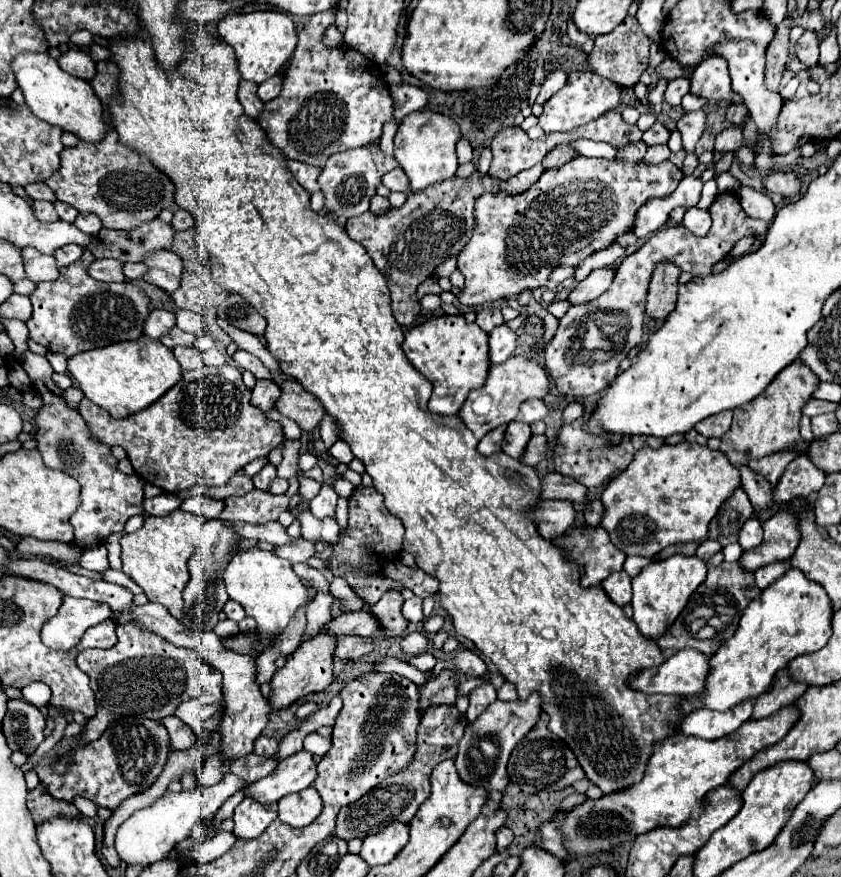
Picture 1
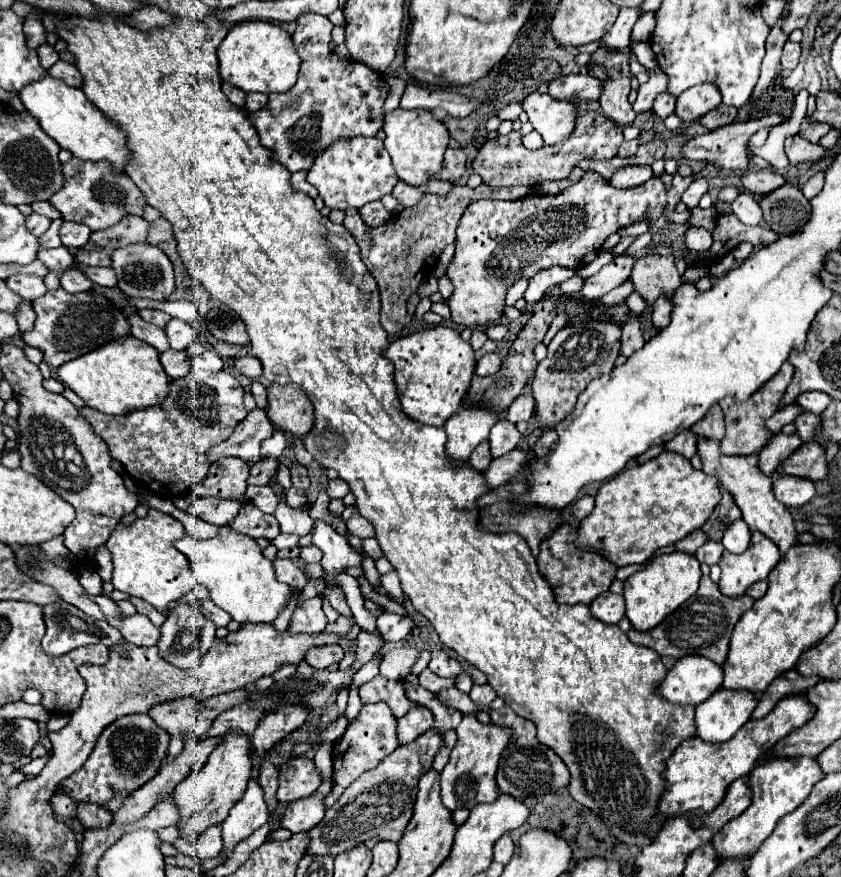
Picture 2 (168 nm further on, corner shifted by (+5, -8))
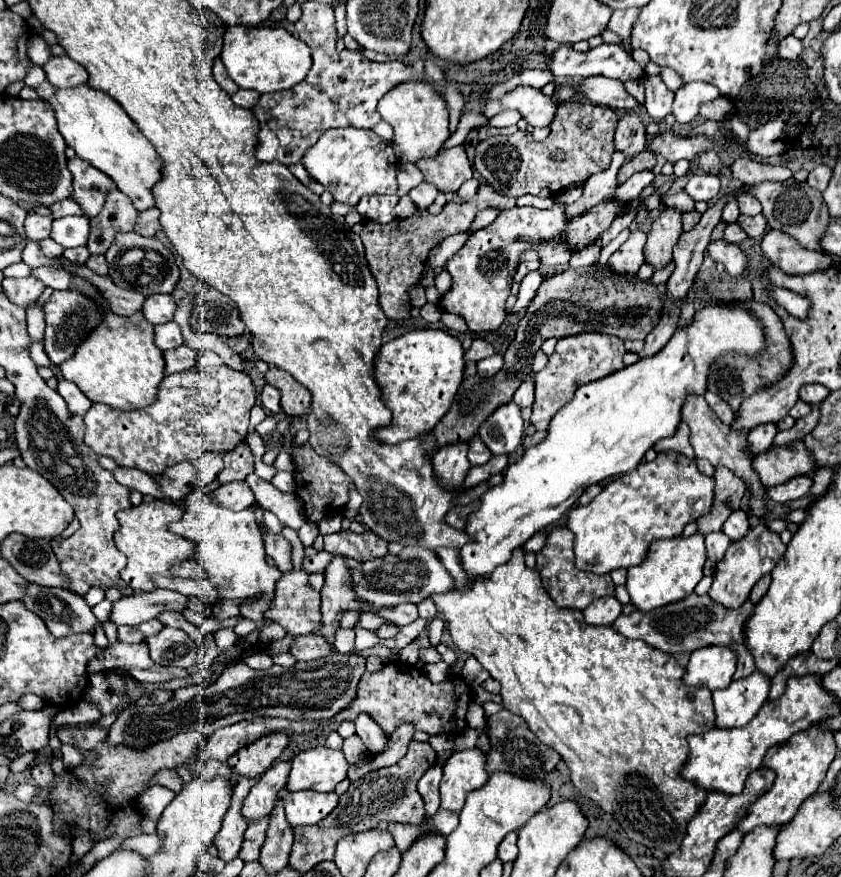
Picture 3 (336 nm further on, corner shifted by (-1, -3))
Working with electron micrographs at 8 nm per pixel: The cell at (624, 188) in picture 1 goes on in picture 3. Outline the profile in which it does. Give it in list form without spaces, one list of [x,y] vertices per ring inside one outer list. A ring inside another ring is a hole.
[[[606,199],[576,217],[568,217],[564,205],[554,205],[552,209],[514,207],[500,211],[486,229],[472,233],[464,247],[446,263],[446,269],[450,271],[454,283],[452,289],[440,299],[440,307],[464,317],[470,331],[496,331],[506,319],[506,299],[510,295],[512,277],[520,265],[520,255],[524,251],[534,249],[536,243],[550,243],[556,239],[572,253],[578,253],[596,243],[612,225],[612,221],[624,213],[626,207],[628,203]]]

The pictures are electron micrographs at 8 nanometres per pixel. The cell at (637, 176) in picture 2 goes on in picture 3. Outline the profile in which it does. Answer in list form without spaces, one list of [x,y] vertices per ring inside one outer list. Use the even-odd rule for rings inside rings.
[[[642,171],[642,173],[634,173],[634,177],[630,177],[628,181],[624,181],[618,189],[616,189],[616,199],[620,201],[632,201],[640,195],[640,191],[650,185],[654,181],[654,173],[652,171]]]

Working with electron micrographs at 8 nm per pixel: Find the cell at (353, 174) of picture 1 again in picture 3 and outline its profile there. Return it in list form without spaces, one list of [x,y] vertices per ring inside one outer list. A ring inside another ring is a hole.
[[[356,127],[328,129],[326,133],[322,133],[318,143],[306,151],[302,165],[318,183],[324,185],[326,191],[334,195],[336,201],[352,207],[366,195],[398,193],[396,181],[398,161],[392,143],[378,137],[372,129],[356,129]]]

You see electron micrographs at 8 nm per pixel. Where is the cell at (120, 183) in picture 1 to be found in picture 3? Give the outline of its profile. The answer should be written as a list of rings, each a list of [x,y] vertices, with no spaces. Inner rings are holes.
[[[74,157],[68,161],[68,169],[72,173],[72,199],[82,207],[86,217],[94,217],[102,211],[106,203],[106,193],[118,189],[112,179],[92,167],[88,161]]]

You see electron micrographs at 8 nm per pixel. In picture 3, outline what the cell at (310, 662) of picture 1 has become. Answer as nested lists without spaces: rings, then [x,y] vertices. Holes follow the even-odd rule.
[[[286,733],[264,735],[258,741],[242,747],[234,757],[228,759],[228,765],[238,775],[248,775],[248,777],[260,775],[282,755],[288,743],[290,743],[290,735]]]

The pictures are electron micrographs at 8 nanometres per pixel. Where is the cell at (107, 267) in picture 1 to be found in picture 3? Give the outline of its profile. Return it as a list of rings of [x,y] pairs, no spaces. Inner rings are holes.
[[[36,267],[32,271],[32,275],[36,279],[40,279],[44,285],[52,287],[52,289],[70,289],[74,275],[66,273],[66,271],[58,271],[54,267]]]

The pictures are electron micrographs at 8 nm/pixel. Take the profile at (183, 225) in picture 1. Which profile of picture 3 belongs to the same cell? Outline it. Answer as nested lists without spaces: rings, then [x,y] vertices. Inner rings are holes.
[[[156,207],[152,209],[146,209],[138,215],[138,223],[134,227],[134,231],[138,235],[144,235],[144,237],[154,237],[158,231],[162,229],[160,225],[160,211]]]

